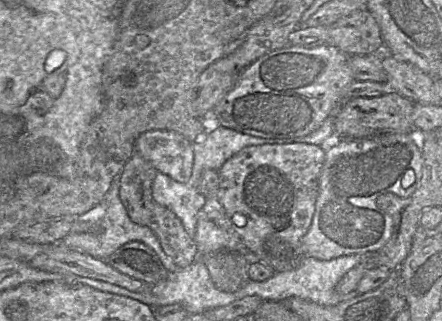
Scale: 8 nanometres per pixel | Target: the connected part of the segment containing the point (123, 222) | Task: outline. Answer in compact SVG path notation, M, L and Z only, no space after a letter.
M120 174L117 175L117 177L115 177L112 181L110 191L107 194L106 198L106 202L108 204L107 211L102 220L96 225L95 231L90 233L69 234L55 243L62 243L70 250L88 254L96 259L106 260L124 244L128 242L138 241L145 244L156 253L162 264L168 270L168 276L172 272L176 272L182 269L179 268L174 263L173 259L163 251L158 238L147 225L138 225L130 219L126 211L126 208L122 204L122 201L119 197L119 188Z

